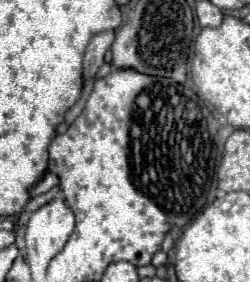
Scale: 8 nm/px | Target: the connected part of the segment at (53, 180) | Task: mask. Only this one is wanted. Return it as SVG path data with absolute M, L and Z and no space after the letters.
M47 172L47 174L37 182L37 186L31 190L31 194L33 194L33 196L39 196L39 194L43 194L43 192L51 190L51 188L53 188L53 186L57 186L57 184L59 184L59 178L57 178L55 174Z

